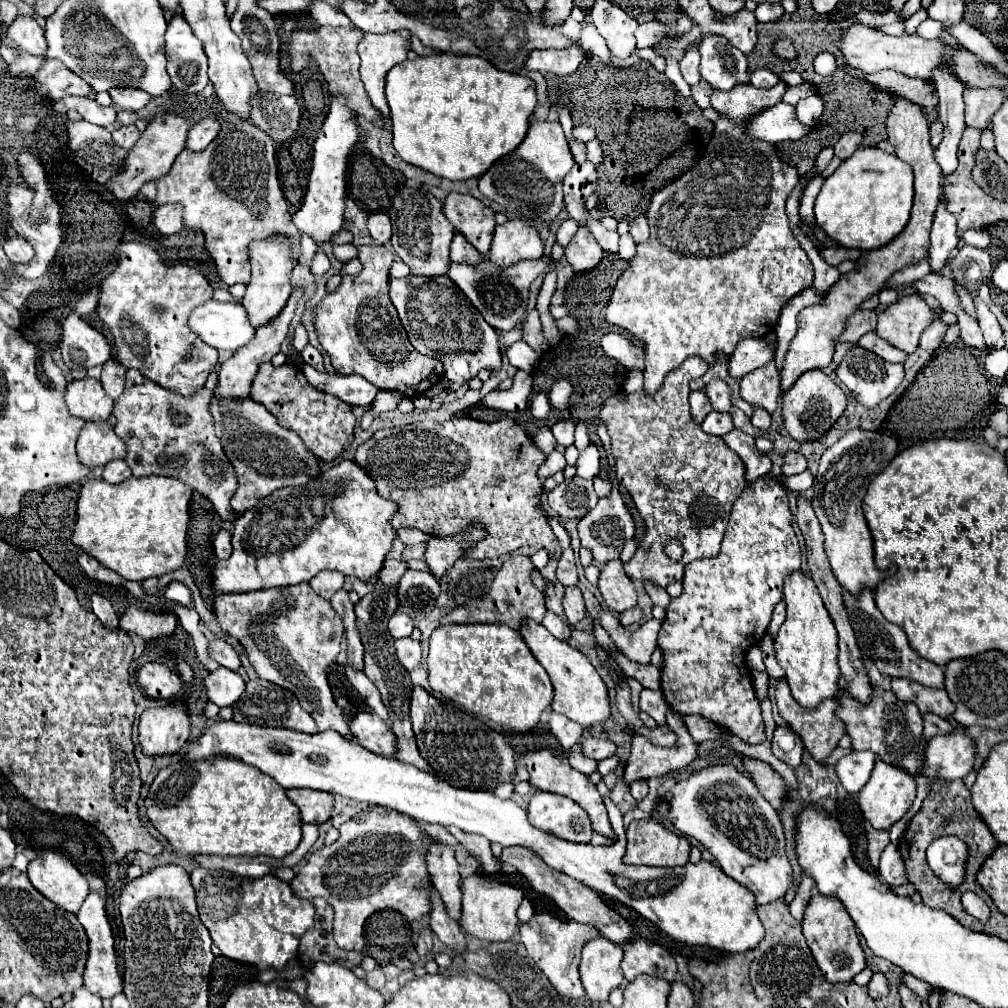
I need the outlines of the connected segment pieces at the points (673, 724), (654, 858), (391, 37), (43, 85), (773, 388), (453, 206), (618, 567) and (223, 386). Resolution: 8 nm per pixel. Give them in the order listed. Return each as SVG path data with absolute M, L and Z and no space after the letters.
M672 709L666 713L669 728L678 734L678 748L656 748L650 740L642 740L642 736L634 736L632 754L624 768L624 782L630 786L636 780L664 776L674 770L682 770L698 756L698 744L688 734L684 726L684 716L676 714Z
M652 818L634 820L626 828L626 838L628 848L622 858L626 864L678 866L688 862L690 842Z
M364 32L358 54L360 54L360 76L366 88L372 106L384 116L390 116L390 108L384 96L384 78L392 66L406 60L406 52L410 50L408 38L400 34L370 34Z
M46 60L34 74L34 80L38 92L50 100L60 100L64 96L88 96L90 92L90 86L60 60Z
M775 360L746 374L740 380L740 394L752 406L762 406L768 412L774 412L780 396L780 376L776 372Z
M450 192L444 200L444 216L456 228L456 232L460 232L476 250L480 250L480 254L488 254L496 228L494 212L490 208L486 208L474 196Z
M620 560L604 564L598 580L598 590L604 598L604 604L614 612L624 612L636 606L636 590L632 580L628 580Z
M296 288L296 290L292 292L292 296L288 298L286 306L282 308L282 312L280 312L274 320L270 320L268 324L256 328L256 336L252 338L252 342L248 342L244 348L236 350L236 352L232 354L232 358L228 358L228 360L220 366L218 384L216 384L216 388L214 388L214 394L216 394L218 398L238 400L238 398L250 396L250 384L252 384L252 380L254 380L254 376L256 376L256 372L258 372L258 366L260 366L262 362L270 362L272 356L280 352L280 344L284 342L284 338L286 338L286 334L288 334L288 326L290 326L294 314L296 314L296 308L298 308L302 296L304 296L304 290L302 290L302 288Z

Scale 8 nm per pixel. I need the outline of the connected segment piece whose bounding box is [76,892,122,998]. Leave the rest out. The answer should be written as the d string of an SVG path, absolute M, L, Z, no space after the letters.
M90 892L76 916L78 916L80 924L84 926L86 936L90 940L90 952L88 952L88 962L86 962L86 970L84 970L84 988L102 998L114 998L116 994L122 992L122 976L120 976L118 964L116 964L114 936L112 936L112 928L110 928L108 916L106 916L104 898L96 892Z

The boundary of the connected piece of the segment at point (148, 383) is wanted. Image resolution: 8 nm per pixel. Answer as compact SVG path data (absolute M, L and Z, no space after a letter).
M132 368L126 374L126 388L118 404L114 404L114 432L126 444L124 460L134 476L158 474L176 478L210 498L222 520L234 520L236 514L230 510L230 498L236 490L236 476L214 434L210 402L212 390L206 386L198 388L192 396L180 396Z

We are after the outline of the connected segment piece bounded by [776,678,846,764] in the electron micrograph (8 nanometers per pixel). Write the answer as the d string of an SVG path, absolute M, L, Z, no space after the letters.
M778 680L776 684L776 704L778 704L778 714L788 722L788 726L802 738L804 742L804 748L812 754L812 758L818 762L818 764L826 764L826 760L830 758L830 754L834 752L834 748L838 746L838 740L846 734L846 726L844 722L834 714L838 704L836 700L824 700L824 704L820 704L820 708L814 708L812 712L808 712L806 708L800 708L796 704L796 700L792 700L790 692L788 692L788 684L786 680Z

